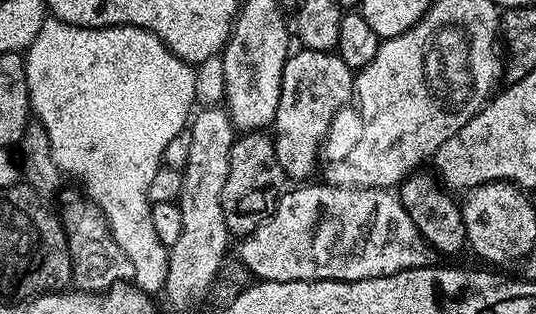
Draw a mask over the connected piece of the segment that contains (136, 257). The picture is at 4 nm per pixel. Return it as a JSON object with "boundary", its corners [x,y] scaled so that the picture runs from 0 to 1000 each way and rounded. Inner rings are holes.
{"boundary":[[[106,61],[84,67],[75,86],[75,111],[67,111],[45,178],[56,341],[69,395],[78,398],[90,430],[97,506],[104,506],[118,554],[131,561],[132,551],[147,576],[151,611],[196,685],[213,771],[246,838],[248,904],[271,933],[293,936],[293,920],[297,930],[310,904],[313,793],[299,774],[284,723],[276,592],[291,545],[304,535],[306,468],[341,424],[356,382],[364,344],[362,293],[369,283],[364,210],[341,194],[274,92],[256,92],[252,80],[164,92]]]}

